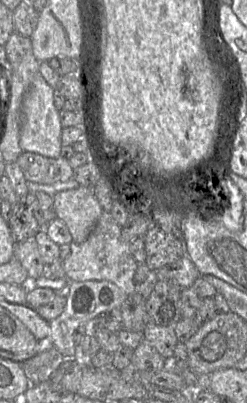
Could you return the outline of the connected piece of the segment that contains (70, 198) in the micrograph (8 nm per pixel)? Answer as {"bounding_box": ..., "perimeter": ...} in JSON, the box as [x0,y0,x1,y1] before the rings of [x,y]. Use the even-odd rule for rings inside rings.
{"bounding_box":[54,186,103,243],"perimeter":[[[79,186],[54,195],[56,217],[67,226],[72,241],[83,243],[92,233],[103,212],[93,187]]]}

